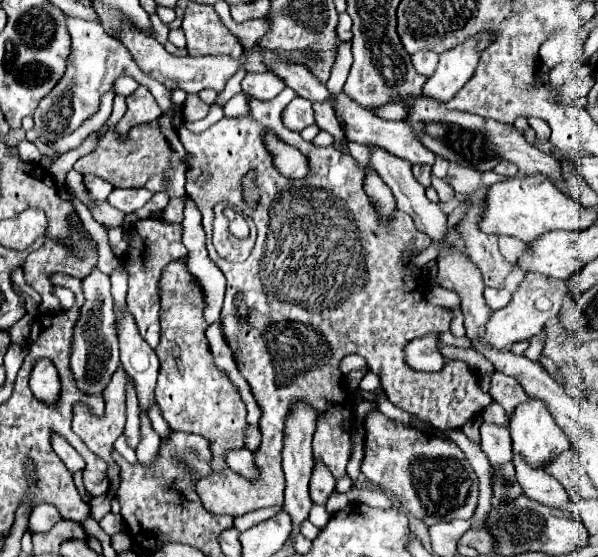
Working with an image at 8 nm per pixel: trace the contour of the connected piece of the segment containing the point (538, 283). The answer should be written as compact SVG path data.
M530 272L522 280L520 288L512 294L512 300L504 308L492 312L492 316L488 320L488 326L480 334L480 340L486 346L496 348L496 350L502 350L502 348L506 348L514 342L530 340L534 334L538 334L544 328L544 324L550 318L558 316L566 296L568 296L568 286L564 284L564 280L552 280L552 278L540 276L538 272Z

